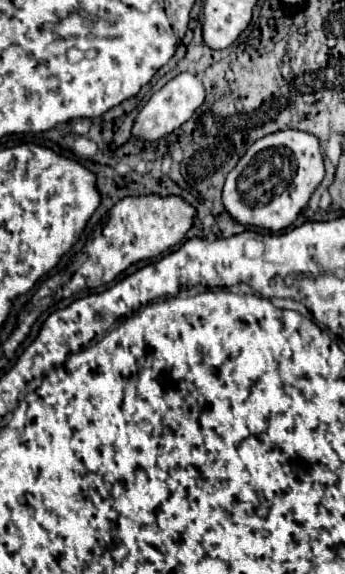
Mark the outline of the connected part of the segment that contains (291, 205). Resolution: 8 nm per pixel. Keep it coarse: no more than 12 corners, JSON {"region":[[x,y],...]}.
{"region":[[315,135],[257,139],[223,185],[241,225],[283,231],[323,181]]}

